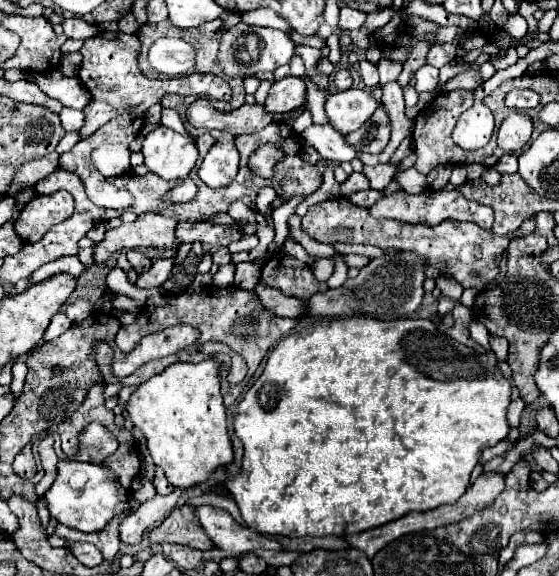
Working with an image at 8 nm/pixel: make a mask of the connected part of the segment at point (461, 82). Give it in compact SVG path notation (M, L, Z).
M477 69L471 71L463 71L459 75L455 75L453 79L449 79L447 83L443 83L441 87L435 89L435 95L439 93L449 93L449 91L457 91L457 89L477 89L481 85L481 75Z

